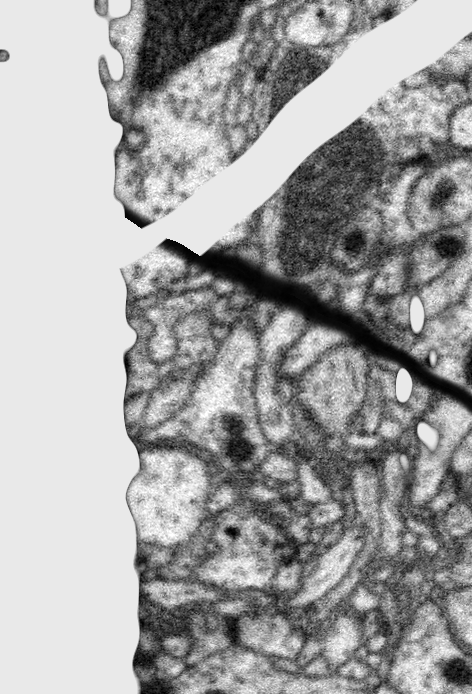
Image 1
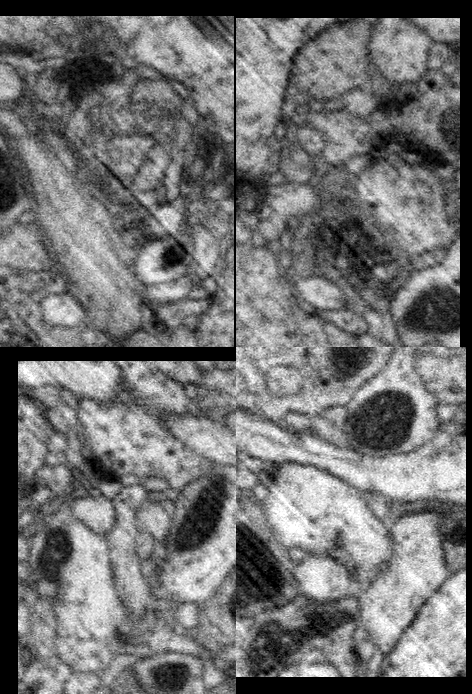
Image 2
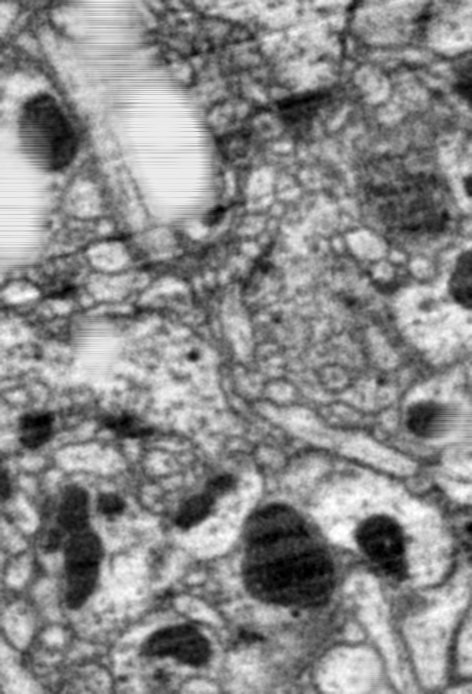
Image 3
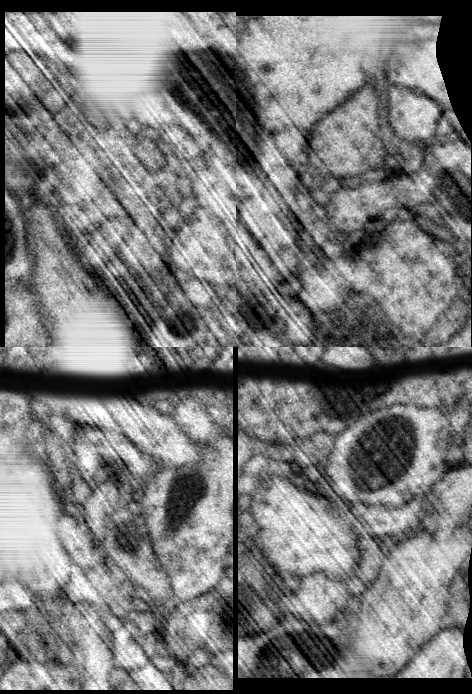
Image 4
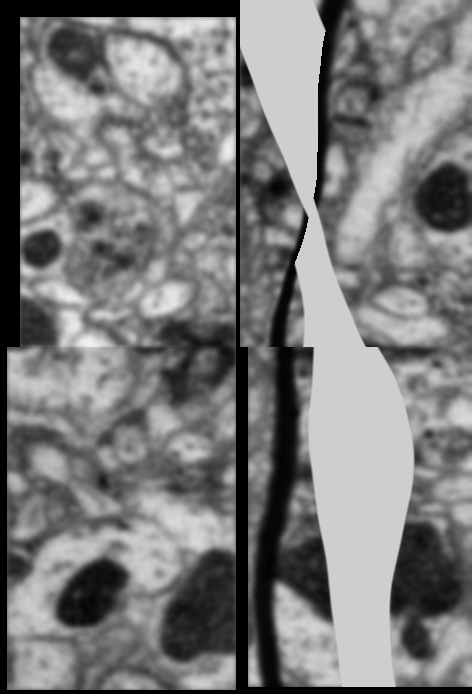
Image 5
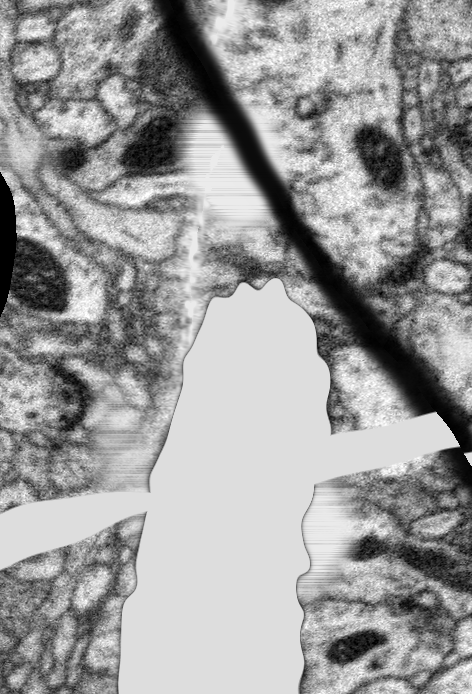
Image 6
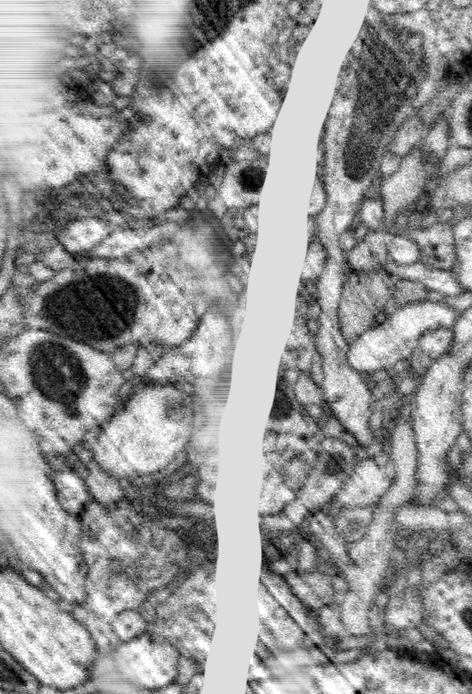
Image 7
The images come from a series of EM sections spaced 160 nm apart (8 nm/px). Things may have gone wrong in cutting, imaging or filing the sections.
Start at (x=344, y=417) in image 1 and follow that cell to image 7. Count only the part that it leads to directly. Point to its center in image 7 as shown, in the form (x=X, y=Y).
(x=361, y=297)

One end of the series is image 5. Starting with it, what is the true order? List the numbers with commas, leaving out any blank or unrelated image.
5, 3, 2, 4, 7, 1, 6

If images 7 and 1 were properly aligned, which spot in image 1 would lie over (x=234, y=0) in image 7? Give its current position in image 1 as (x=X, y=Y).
(x=181, y=61)

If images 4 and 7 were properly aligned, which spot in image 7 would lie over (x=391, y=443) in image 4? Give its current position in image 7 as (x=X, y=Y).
(x=50, y=368)

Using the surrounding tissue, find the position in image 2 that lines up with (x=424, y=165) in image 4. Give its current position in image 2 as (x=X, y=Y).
(x=425, y=97)

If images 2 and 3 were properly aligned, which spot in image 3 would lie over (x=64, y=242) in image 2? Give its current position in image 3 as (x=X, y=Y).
(x=120, y=188)

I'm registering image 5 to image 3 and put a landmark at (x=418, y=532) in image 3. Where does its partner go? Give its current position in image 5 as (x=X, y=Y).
(x=60, y=570)

